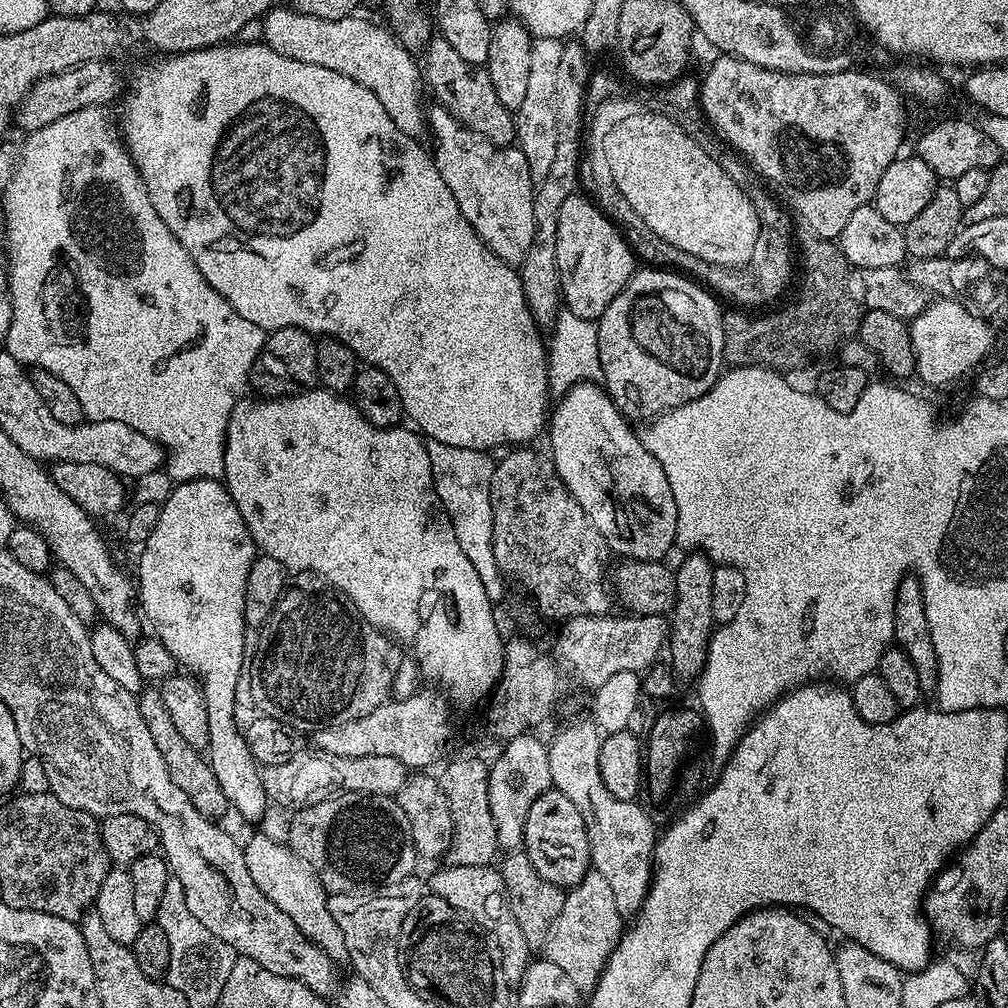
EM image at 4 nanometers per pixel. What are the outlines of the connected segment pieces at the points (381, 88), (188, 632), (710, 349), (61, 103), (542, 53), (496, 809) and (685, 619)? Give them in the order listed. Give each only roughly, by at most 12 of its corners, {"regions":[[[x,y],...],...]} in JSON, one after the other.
{"regions":[[[271,8],[263,43],[338,70],[402,134],[429,131],[421,65],[360,14]],[[219,479],[142,545],[138,608],[204,689],[233,813],[270,807],[236,725],[258,549]],[[644,266],[596,324],[602,384],[648,422],[726,364],[707,287]],[[111,59],[44,76],[21,100],[29,133],[121,95]],[[533,39],[516,144],[533,181],[558,154],[556,79],[565,41]],[[516,736],[491,761],[501,849],[524,843],[530,806],[552,788],[548,744]],[[713,564],[675,565],[666,654],[679,678],[703,672],[714,631]]]}

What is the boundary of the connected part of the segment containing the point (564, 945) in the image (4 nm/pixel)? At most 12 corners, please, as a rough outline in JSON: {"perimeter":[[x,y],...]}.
{"perimeter":[[606,878],[567,889],[546,958],[581,990],[622,935]]}

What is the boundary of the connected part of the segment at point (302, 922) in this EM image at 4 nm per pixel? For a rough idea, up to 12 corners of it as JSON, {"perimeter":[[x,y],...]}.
{"perimeter":[[283,839],[243,845],[258,890],[330,959],[348,960],[329,893]]}

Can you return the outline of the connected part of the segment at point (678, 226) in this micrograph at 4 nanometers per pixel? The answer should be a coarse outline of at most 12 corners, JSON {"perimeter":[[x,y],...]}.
{"perimeter":[[671,117],[605,134],[618,190],[663,242],[733,270],[755,206]]}

